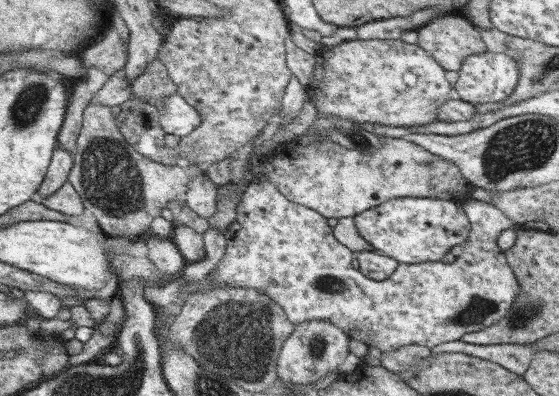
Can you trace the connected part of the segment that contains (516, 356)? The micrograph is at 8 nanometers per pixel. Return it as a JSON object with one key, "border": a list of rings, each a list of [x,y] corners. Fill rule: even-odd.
{"border":[[[448,341],[442,345],[436,345],[432,349],[432,355],[438,353],[462,353],[462,355],[470,355],[482,361],[490,361],[498,367],[504,367],[510,373],[516,375],[524,375],[524,371],[528,369],[530,357],[532,357],[532,345],[472,345],[472,343],[464,343],[464,341]]]}

